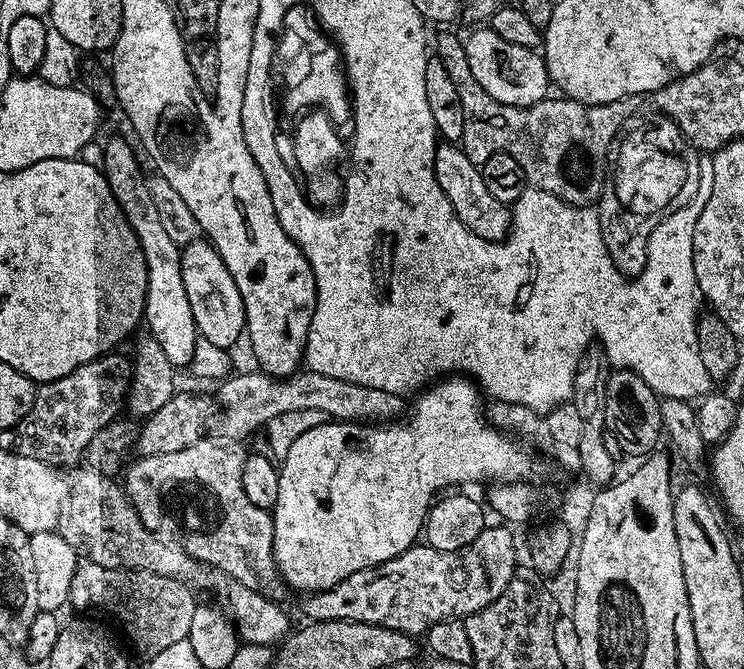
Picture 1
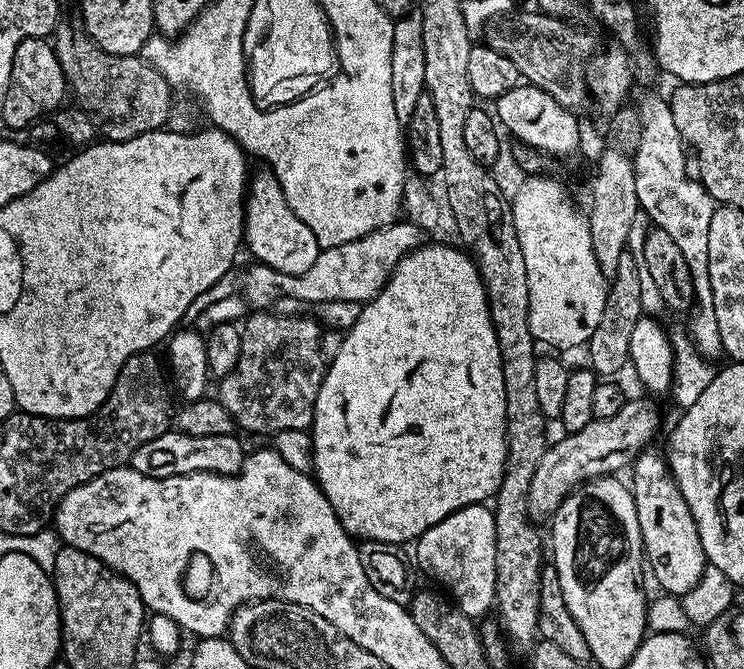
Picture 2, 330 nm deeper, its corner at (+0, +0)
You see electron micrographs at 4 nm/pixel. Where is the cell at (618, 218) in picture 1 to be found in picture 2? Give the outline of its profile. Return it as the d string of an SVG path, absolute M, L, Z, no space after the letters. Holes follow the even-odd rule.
M627 250L618 262L618 270L610 278L608 296L604 300L602 318L597 320L594 334L590 334L586 345L587 363L600 378L616 378L623 368L629 367L630 334L634 334L634 326L645 315L642 306L642 281L639 278L638 266Z

